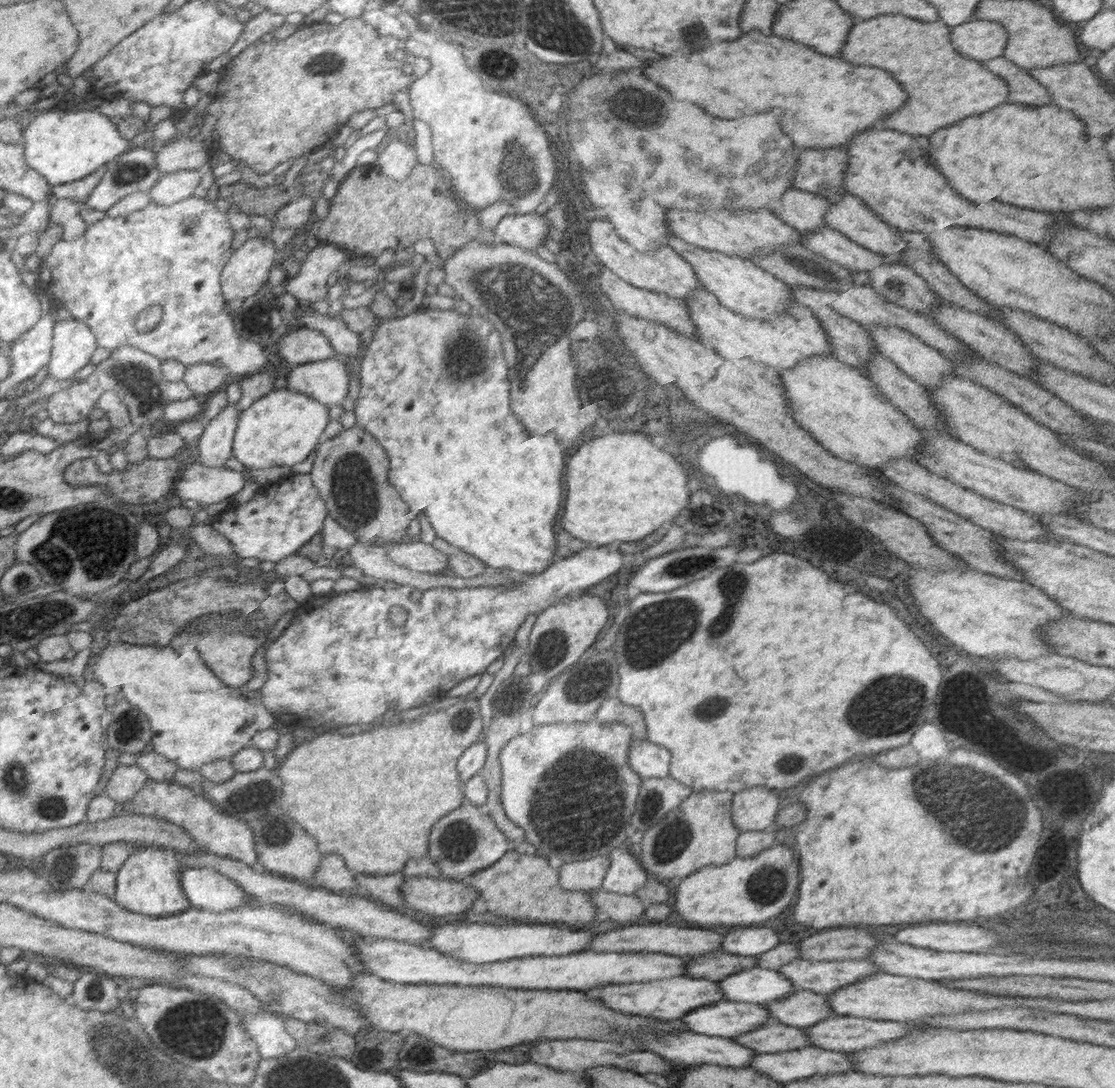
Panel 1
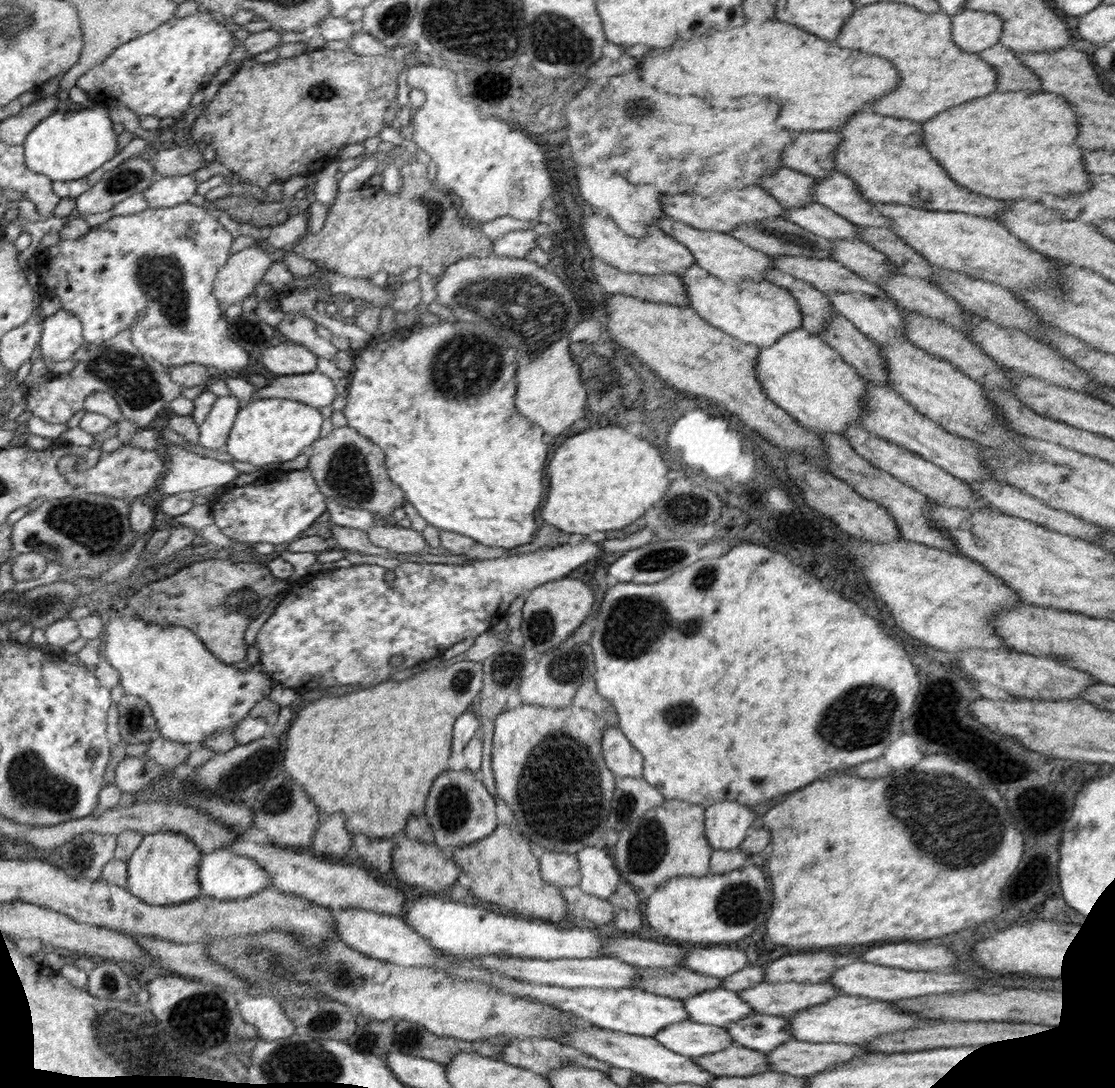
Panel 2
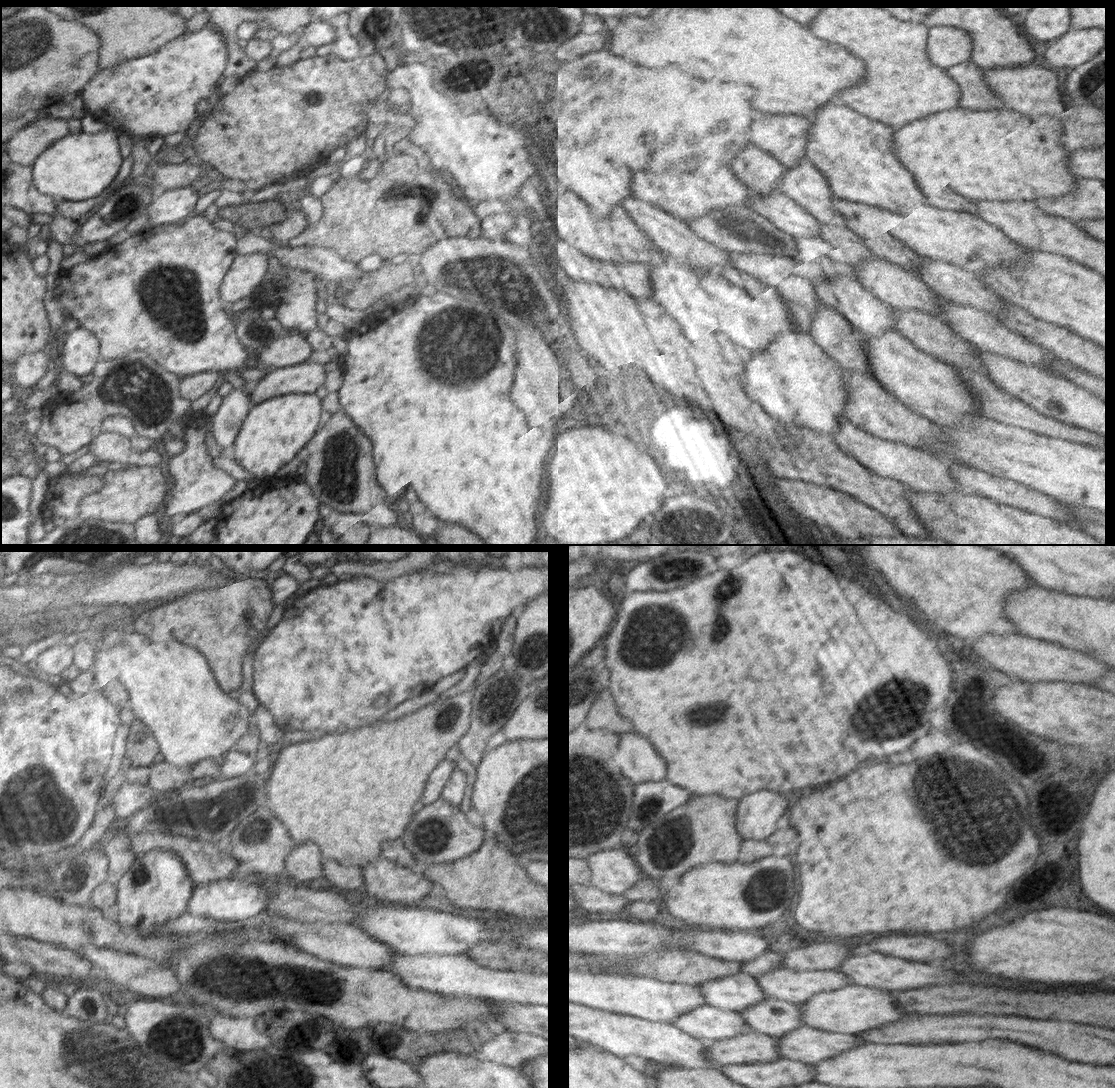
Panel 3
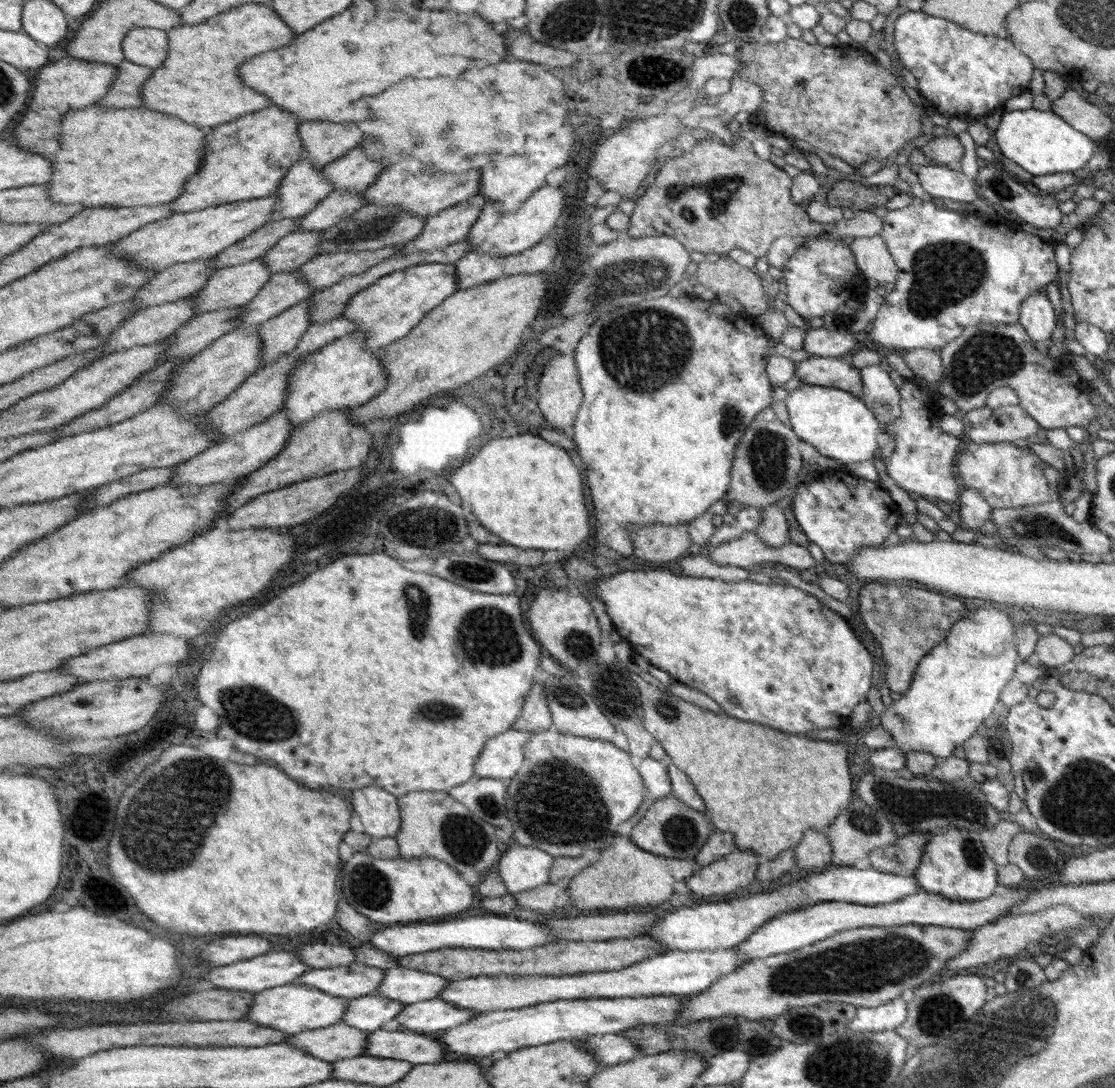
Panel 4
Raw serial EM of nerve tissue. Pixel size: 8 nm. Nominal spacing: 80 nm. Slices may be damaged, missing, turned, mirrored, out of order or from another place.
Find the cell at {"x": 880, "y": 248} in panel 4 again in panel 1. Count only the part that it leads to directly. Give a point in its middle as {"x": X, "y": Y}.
{"x": 247, "y": 274}

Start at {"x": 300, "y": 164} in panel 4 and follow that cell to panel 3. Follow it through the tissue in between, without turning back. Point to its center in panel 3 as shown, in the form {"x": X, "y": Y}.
{"x": 806, "y": 184}

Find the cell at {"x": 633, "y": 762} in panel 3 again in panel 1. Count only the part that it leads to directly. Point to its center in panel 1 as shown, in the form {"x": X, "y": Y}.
{"x": 648, "y": 759}

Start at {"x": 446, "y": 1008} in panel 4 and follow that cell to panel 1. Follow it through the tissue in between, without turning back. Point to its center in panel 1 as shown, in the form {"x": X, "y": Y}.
{"x": 724, "y": 1019}

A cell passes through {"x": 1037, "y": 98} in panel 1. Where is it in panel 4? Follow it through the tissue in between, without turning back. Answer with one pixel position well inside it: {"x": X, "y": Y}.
{"x": 125, "y": 93}

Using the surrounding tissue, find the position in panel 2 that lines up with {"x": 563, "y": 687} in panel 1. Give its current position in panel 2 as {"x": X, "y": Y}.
{"x": 550, "y": 665}

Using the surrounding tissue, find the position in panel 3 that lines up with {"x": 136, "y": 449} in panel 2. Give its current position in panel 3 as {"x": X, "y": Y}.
{"x": 149, "y": 469}

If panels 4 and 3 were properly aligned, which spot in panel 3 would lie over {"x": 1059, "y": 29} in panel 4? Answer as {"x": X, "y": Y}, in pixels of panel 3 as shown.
{"x": 56, "y": 54}

